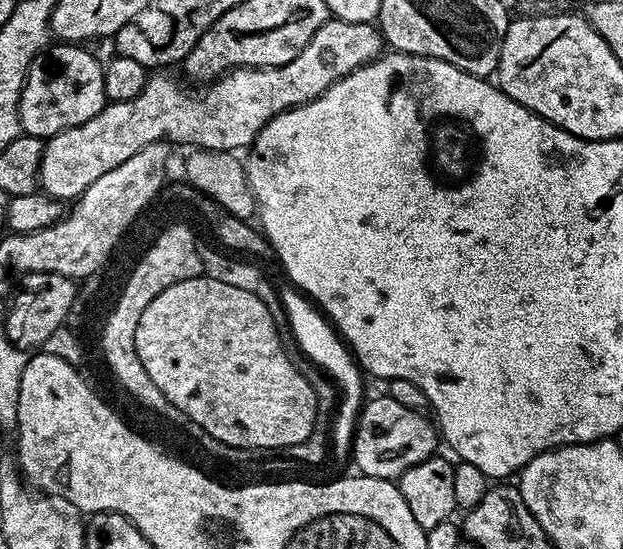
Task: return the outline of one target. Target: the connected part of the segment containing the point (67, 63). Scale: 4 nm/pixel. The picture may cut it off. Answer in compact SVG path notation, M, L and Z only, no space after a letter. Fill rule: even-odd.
M56 42L40 55L33 56L20 95L23 135L56 136L74 126L82 126L82 122L90 122L90 118L109 103L104 85L104 64L96 61L84 48L87 47L76 42Z

